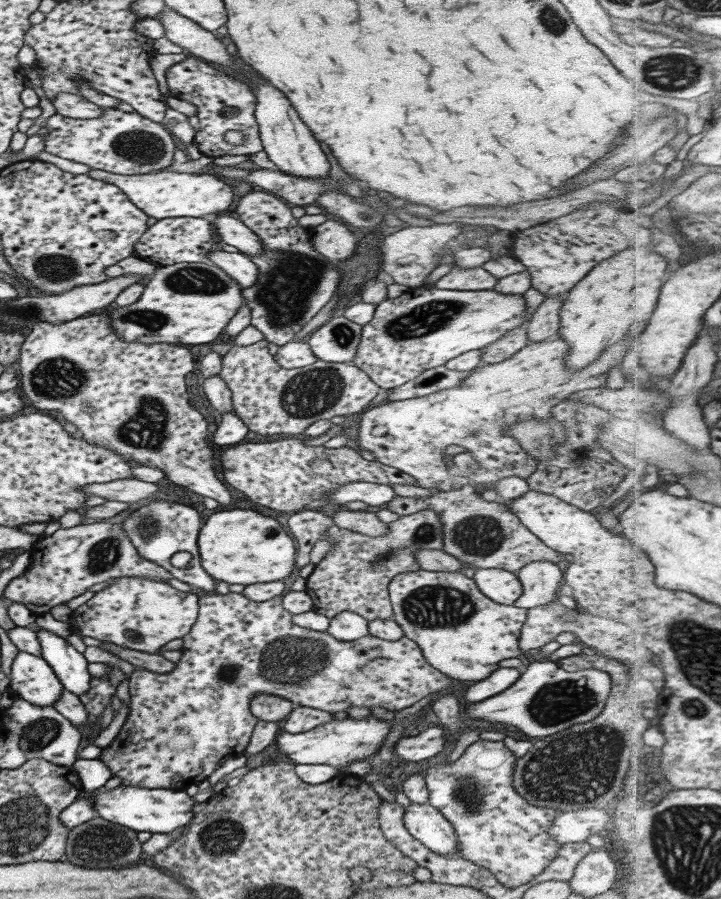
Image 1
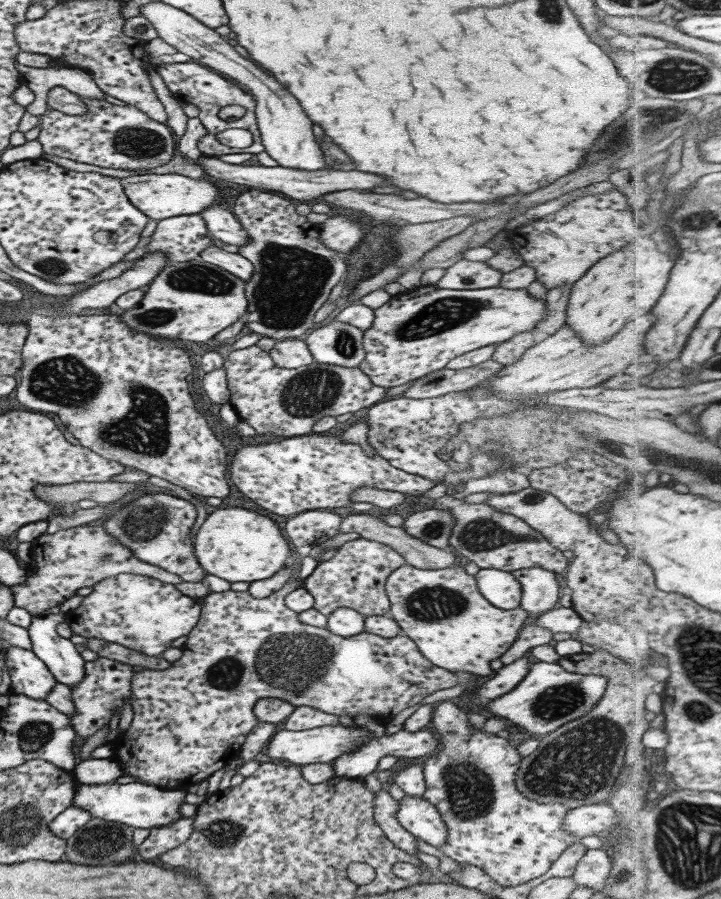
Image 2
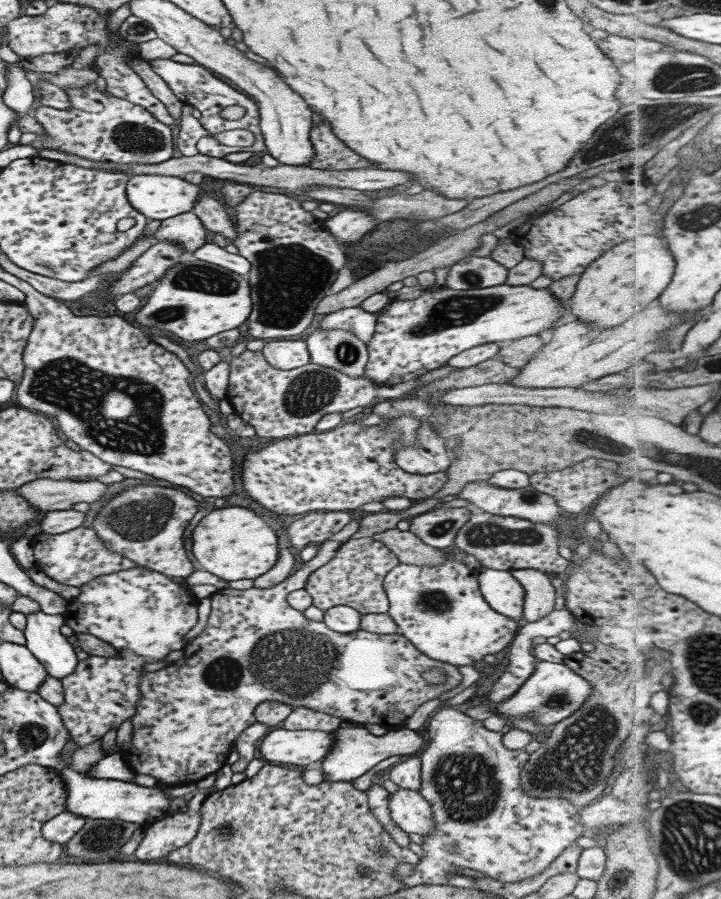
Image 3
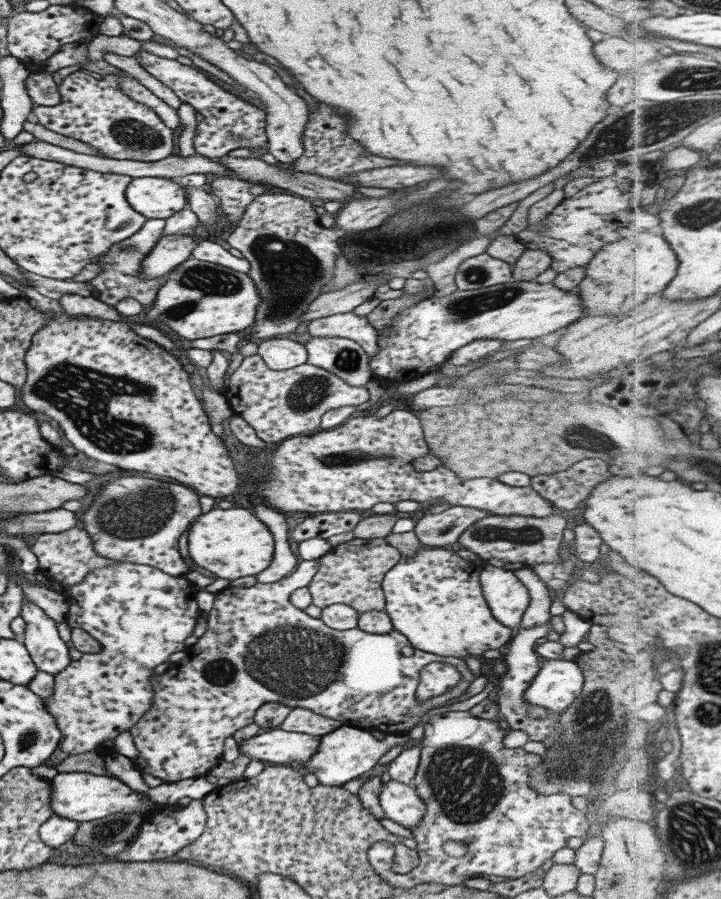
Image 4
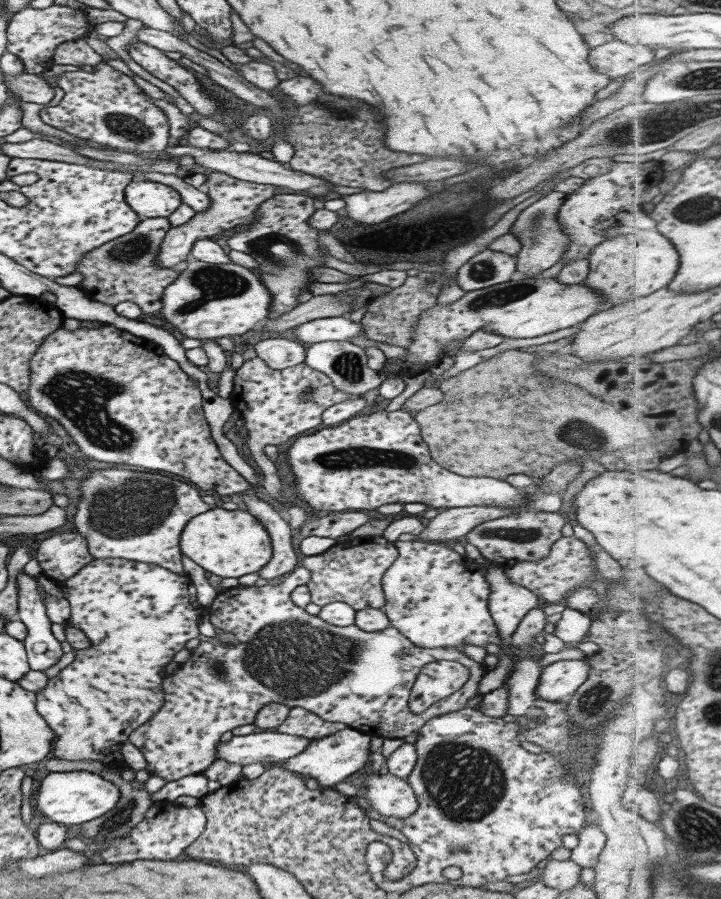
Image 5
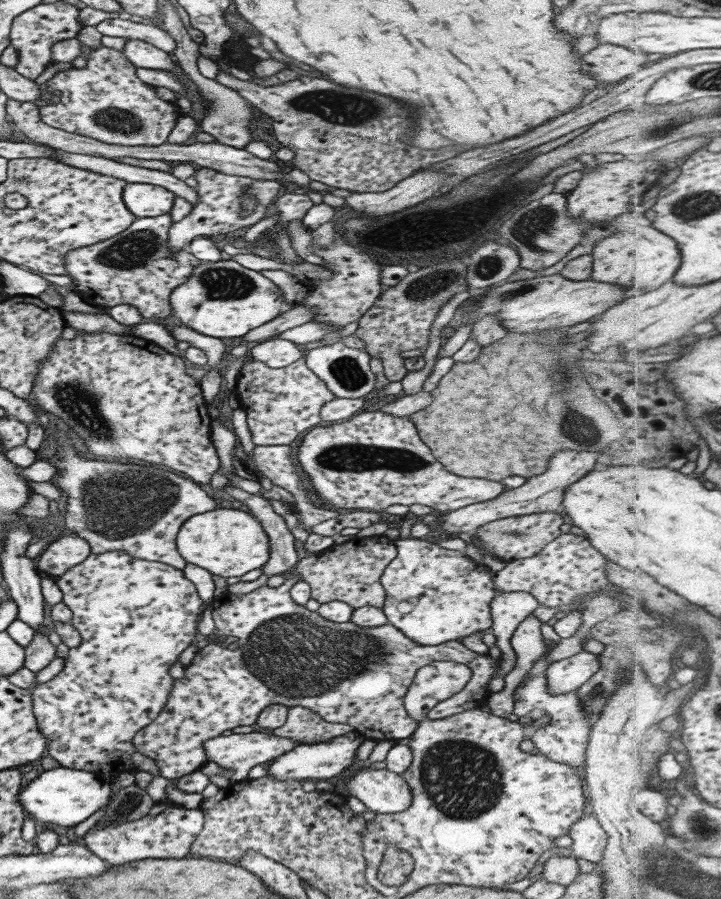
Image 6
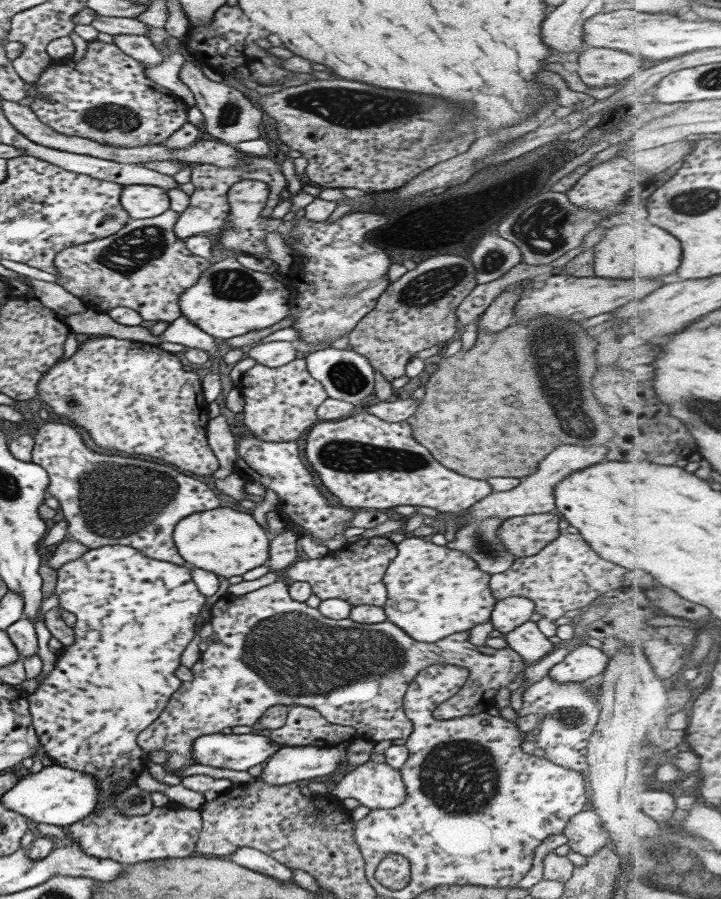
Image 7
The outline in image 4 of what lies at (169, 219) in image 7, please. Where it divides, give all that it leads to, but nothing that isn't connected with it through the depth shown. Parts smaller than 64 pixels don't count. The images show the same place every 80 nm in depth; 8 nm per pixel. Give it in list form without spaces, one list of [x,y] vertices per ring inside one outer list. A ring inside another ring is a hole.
[[[160,218],[146,219],[134,235],[112,244],[101,256],[98,256],[96,264],[101,267],[101,271],[88,281],[92,286],[90,296],[112,307],[124,298],[132,298],[143,307],[151,307],[158,288],[165,282],[166,275],[152,279],[140,279],[138,274],[140,274],[140,268],[142,268],[143,257],[149,254],[149,251],[163,235],[163,227],[164,221]]]

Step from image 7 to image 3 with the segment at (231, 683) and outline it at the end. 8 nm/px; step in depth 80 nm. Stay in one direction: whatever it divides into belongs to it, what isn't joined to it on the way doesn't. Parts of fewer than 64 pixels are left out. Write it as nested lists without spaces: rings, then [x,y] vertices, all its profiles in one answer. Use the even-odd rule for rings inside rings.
[[[329,539],[320,543],[320,549],[317,554],[306,563],[301,563],[298,570],[292,572],[285,580],[270,586],[268,589],[258,589],[255,587],[248,588],[247,590],[236,591],[232,588],[217,589],[208,598],[210,600],[210,613],[206,620],[206,626],[203,631],[196,637],[185,643],[182,648],[182,658],[174,661],[164,667],[154,666],[143,670],[140,676],[138,689],[141,693],[141,698],[136,704],[136,711],[133,716],[130,717],[132,726],[131,731],[131,745],[129,749],[120,751],[125,764],[130,768],[134,774],[148,774],[157,781],[157,786],[177,786],[187,785],[195,783],[201,780],[207,774],[215,773],[218,768],[221,768],[226,762],[227,751],[229,747],[234,746],[234,740],[239,736],[242,730],[245,730],[247,726],[255,723],[254,710],[255,707],[265,701],[275,701],[281,704],[286,704],[290,707],[305,707],[315,712],[325,713],[342,721],[355,724],[356,726],[363,726],[365,724],[379,724],[383,726],[387,731],[394,731],[405,727],[405,720],[413,714],[413,711],[434,698],[439,698],[439,695],[452,690],[456,686],[459,686],[462,679],[462,674],[459,672],[458,666],[449,665],[444,662],[439,662],[429,657],[426,657],[423,653],[420,653],[403,635],[399,634],[372,634],[363,630],[357,630],[349,634],[338,634],[326,628],[322,622],[310,621],[303,617],[302,611],[292,609],[287,604],[287,595],[294,590],[303,589],[308,579],[308,576],[317,570],[320,566],[323,566],[337,550],[337,547],[341,542],[335,542],[334,539]],[[431,669],[439,669],[444,672],[445,680],[439,684],[426,684],[426,679],[422,677],[422,674]]]

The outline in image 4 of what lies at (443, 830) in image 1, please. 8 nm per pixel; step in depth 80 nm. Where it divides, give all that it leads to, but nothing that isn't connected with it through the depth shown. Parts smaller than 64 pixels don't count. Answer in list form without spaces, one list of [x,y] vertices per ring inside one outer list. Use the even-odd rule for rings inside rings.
[[[394,780],[382,783],[378,792],[379,806],[384,818],[412,829],[424,813],[423,801],[414,791],[414,787]]]

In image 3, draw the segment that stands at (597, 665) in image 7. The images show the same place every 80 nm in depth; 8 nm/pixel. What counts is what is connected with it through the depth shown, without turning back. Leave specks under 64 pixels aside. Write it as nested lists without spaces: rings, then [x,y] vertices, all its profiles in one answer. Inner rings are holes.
[[[539,661],[533,669],[531,676],[523,682],[507,700],[496,703],[496,714],[509,717],[529,717],[532,721],[547,726],[569,716],[575,709],[582,705],[588,697],[592,686],[585,678],[575,674],[565,662],[543,662]]]

